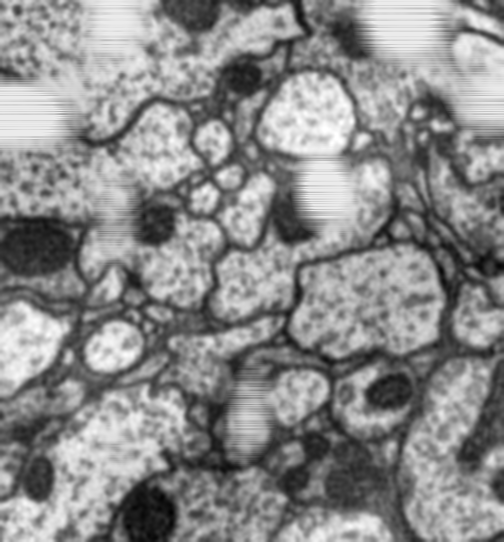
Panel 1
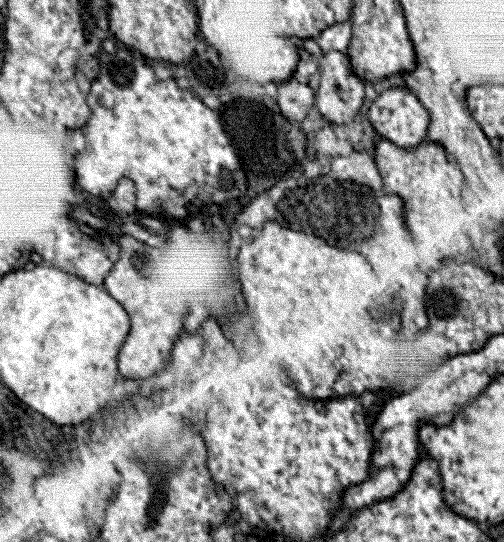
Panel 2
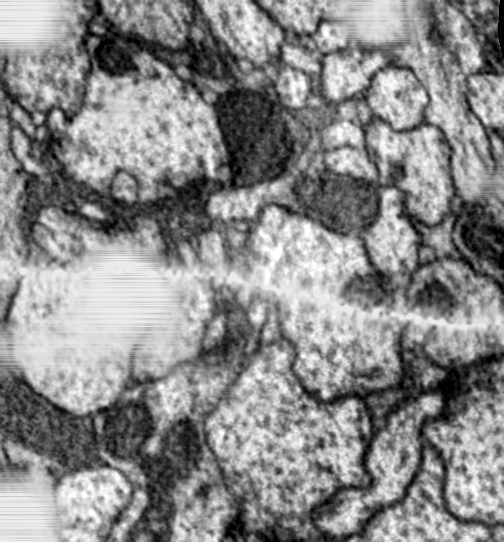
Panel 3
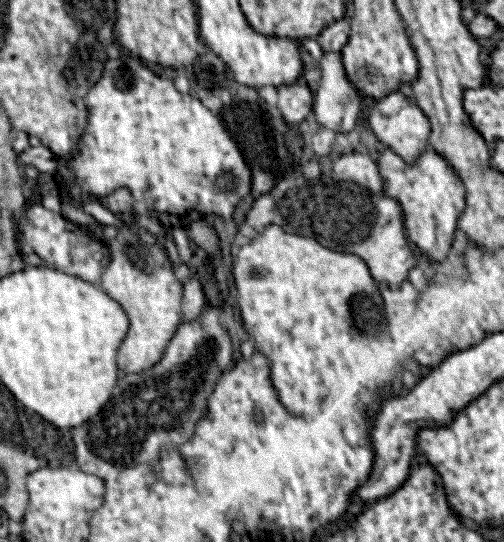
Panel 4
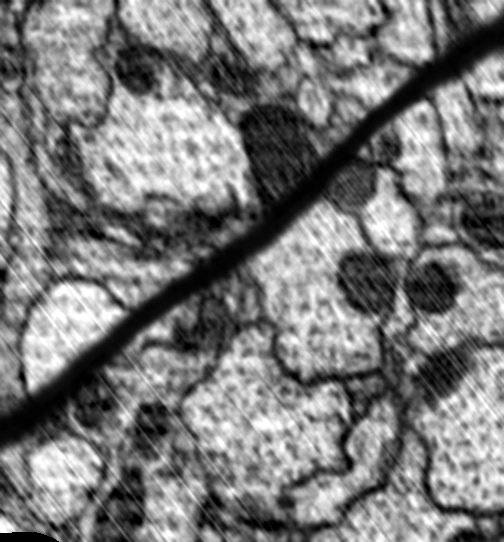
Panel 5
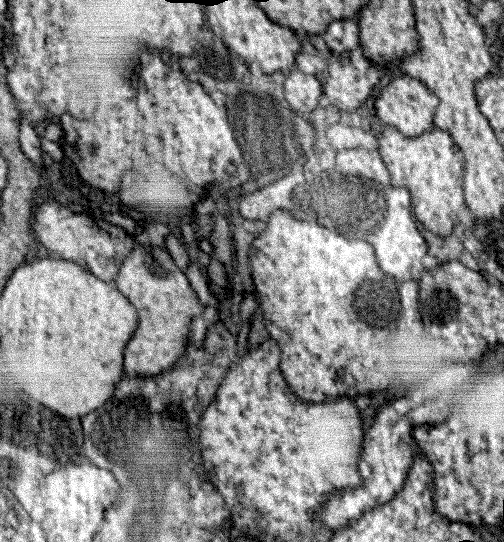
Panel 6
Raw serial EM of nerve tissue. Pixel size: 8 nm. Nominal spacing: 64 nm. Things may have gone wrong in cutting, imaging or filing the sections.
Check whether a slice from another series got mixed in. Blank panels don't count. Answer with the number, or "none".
1

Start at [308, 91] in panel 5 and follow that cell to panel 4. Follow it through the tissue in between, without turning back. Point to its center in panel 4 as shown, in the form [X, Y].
[296, 103]

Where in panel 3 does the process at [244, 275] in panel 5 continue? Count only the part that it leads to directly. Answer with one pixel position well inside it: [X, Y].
[271, 332]

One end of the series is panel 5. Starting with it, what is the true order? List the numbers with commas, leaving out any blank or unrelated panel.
5, 3, 6, 2, 4

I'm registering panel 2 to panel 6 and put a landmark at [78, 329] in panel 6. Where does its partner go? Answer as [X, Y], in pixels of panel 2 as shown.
[71, 334]

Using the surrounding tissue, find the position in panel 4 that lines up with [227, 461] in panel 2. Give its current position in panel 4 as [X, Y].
[216, 473]

